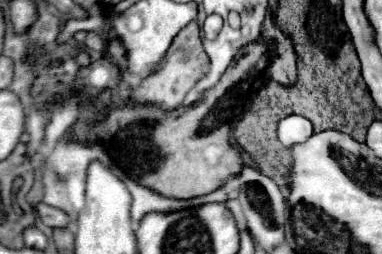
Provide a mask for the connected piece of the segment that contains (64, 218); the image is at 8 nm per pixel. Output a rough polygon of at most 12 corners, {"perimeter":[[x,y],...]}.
{"perimeter":[[40,203],[38,217],[48,227],[70,227],[70,215]]}

